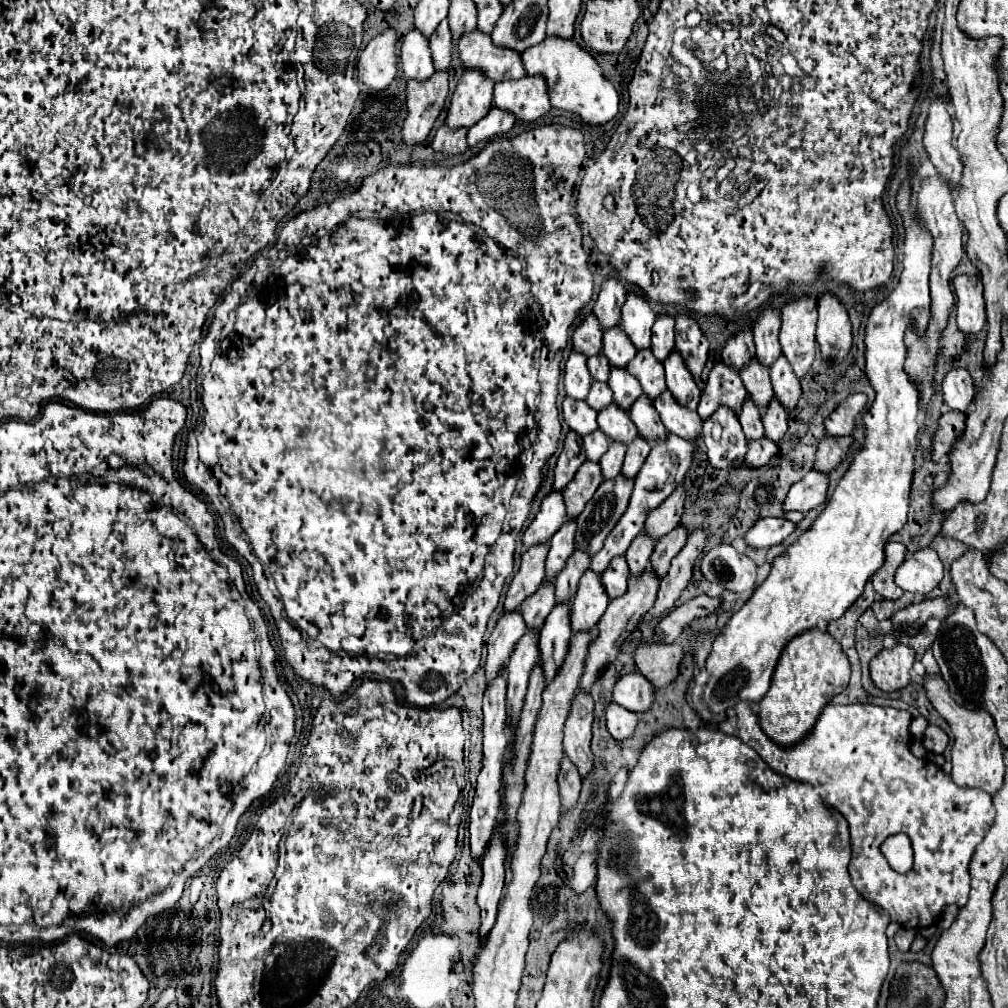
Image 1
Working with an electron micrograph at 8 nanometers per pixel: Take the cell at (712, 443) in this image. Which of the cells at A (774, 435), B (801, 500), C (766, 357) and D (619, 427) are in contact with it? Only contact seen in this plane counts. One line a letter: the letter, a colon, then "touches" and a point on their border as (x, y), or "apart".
A: apart
B: apart
C: apart
D: apart

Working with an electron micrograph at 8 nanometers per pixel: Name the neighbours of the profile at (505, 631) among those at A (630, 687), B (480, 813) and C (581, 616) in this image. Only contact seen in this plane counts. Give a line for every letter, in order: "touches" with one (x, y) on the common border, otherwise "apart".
A: apart
B: touches (496, 678)
C: apart

